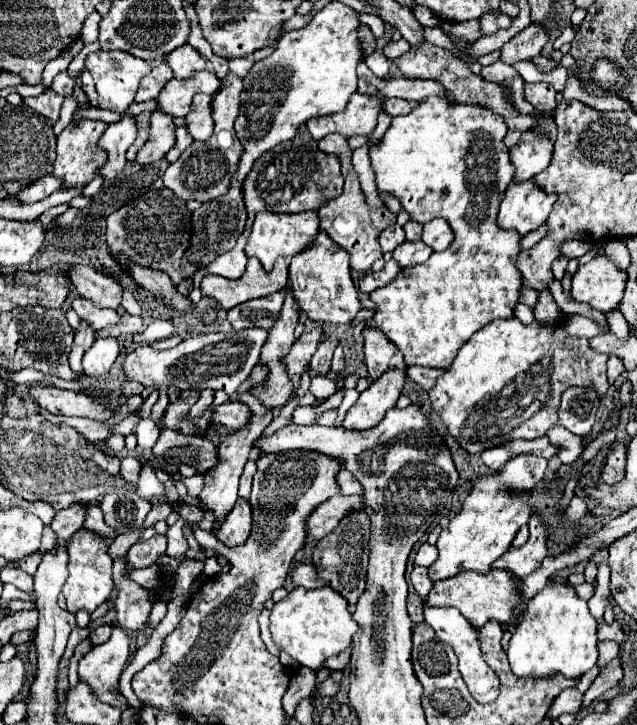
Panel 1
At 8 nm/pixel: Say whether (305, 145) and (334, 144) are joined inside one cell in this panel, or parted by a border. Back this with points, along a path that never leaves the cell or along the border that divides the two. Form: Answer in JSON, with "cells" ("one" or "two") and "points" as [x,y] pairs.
{"cells":"two","points":[[344,183],[344,178],[341,174],[339,158],[337,158],[337,155],[327,154],[326,152],[323,152],[318,147],[318,141]]}

